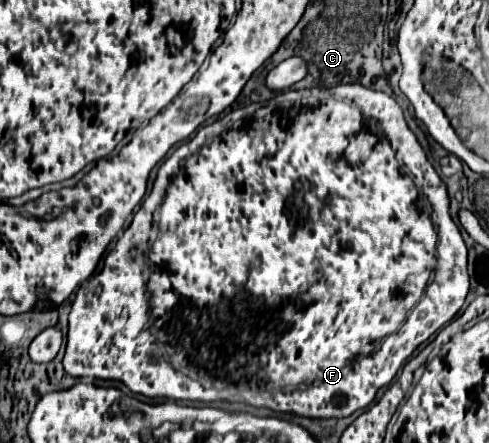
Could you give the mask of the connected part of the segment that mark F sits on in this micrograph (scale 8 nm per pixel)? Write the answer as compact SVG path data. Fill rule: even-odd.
M339 84L339 86L333 86L333 88L319 88L319 86L315 86L315 88L305 88L305 90L285 90L285 92L279 92L279 94L275 94L275 96L273 96L273 98L269 98L269 100L265 100L265 102L255 102L255 104L249 104L249 106L241 106L241 108L237 108L237 110L231 110L231 112L229 112L229 114L225 114L225 116L223 116L223 118L217 118L217 120L215 120L215 122L211 122L211 124L207 124L207 126L203 126L203 128L201 128L201 130L199 130L199 132L197 132L197 134L195 134L195 137L194 137L194 138L193 138L193 140L191 140L191 142L187 142L187 144L183 144L183 146L181 146L181 148L179 148L179 150L175 150L175 151L174 151L174 152L173 152L173 153L172 153L172 155L171 155L171 156L170 156L170 158L169 158L169 157L167 157L167 158L166 158L166 160L164 160L164 162L163 162L163 163L162 163L162 165L161 165L161 166L160 166L160 168L159 168L159 170L158 170L158 173L157 173L157 176L156 176L156 178L155 178L155 180L154 180L154 183L153 183L153 187L152 187L152 190L151 190L151 192L150 192L150 194L149 194L149 196L147 196L147 197L146 197L146 198L145 198L145 199L144 199L144 201L143 201L143 202L142 202L142 204L141 204L141 207L140 207L140 209L139 209L139 210L138 210L138 211L137 211L137 212L136 212L136 213L135 213L135 214L134 214L134 215L133 215L133 220L132 220L132 222L131 222L131 224L130 224L130 226L129 226L129 227L128 227L128 228L127 228L127 229L126 229L126 230L125 230L125 232L123 232L123 236L121 236L121 238L119 238L119 240L117 240L117 244L115 244L115 248L113 248L113 250L111 250L111 252L109 252L109 256L107 256L107 258L105 258L105 264L103 264L103 270L101 270L101 272L99 272L99 274L95 274L95 276L91 276L91 278L89 278L89 280L87 280L87 282L85 282L85 284L83 284L83 286L81 286L81 288L79 288L79 292L77 292L77 298L75 298L75 302L73 302L73 306L71 306L71 312L69 312L69 334L67 334L67 350L65 350L65 358L63 358L63 368L65 368L65 372L67 372L67 374L69 374L69 376L73 376L73 378L99 378L99 380L119 380L119 382L123 382L123 384L125 384L125 386L127 386L127 388L129 388L129 390L131 390L131 392L135 392L135 394L143 394L143 396L147 396L147 398L169 398L169 400L191 400L191 402L215 402L215 400L227 400L227 402L243 402L243 404L249 404L249 406L253 406L253 408L269 408L269 410L273 410L273 412L283 412L283 414L297 414L297 416L303 416L303 418L323 418L323 420L329 420L329 418L345 418L345 416L351 416L351 414L353 414L353 412L357 412L357 410L363 410L363 408L365 408L365 406L369 406L369 404L371 404L371 402L373 402L373 398L375 398L375 394L377 394L377 390L379 390L379 388L383 388L383 386L387 386L387 384L389 384L389 382L391 382L391 380L393 380L393 376L395 376L395 374L397 374L397 370L399 370L399 366L401 366L401 364L405 364L405 362L407 362L407 360L409 360L409 356L411 356L411 354L413 354L413 350L415 350L415 348L417 348L417 346L419 346L419 344L423 344L423 342L425 342L425 340L429 340L429 338L431 338L431 336L433 336L433 334L435 334L435 332L437 332L437 330L439 330L439 328L441 328L441 326L443 326L443 324L447 324L447 322L449 322L449 320L451 320L451 318L453 318L453 316L455 316L455 314L457 314L457 312L459 312L459 310L461 310L461 306L463 306L463 302L465 302L465 296L467 296L467 292L469 292L469 272L467 272L467 246L465 246L465 242L463 242L463 238L461 238L461 232L459 232L459 226L457 226L457 224L455 224L455 222L453 222L453 218L451 218L451 214L449 214L449 194L447 194L447 186L445 186L445 182L443 182L443 180L441 180L441 178L439 178L439 176L437 176L437 172L435 172L435 168L433 168L433 166L431 166L431 164L429 164L429 160L427 160L427 156L425 156L425 152L423 152L423 148L421 148L421 144L419 144L419 142L417 142L417 138L415 138L415 134L413 134L413 132L411 132L411 130L409 130L409 126L407 126L407 122L405 122L405 116L404 116L404 110L403 110L403 109L402 109L402 108L401 108L401 107L399 107L399 104L397 104L397 102L395 102L395 98L394 98L394 95L393 95L393 96L390 96L390 95L388 95L388 94L386 94L386 93L384 93L384 92L382 92L382 91L376 91L376 90L373 90L373 89L370 89L370 88L365 88L365 86L361 86L361 84ZM158 208L159 208L159 224L157 224L157 236L155 236L155 240L153 240L153 242L151 242L151 246L149 246L149 252L147 252L147 240L151 240L151 223L152 223L152 218L153 218L153 214L154 214L154 212L155 212L155 211L156 211L156 210L157 210L157 209L158 209ZM433 208L435 208L435 224L439 224L439 268L435 268L435 266L437 266L437 258L435 258L435 246L437 246L437 230L435 230L435 224L433 224L433 220L431 220L431 212L433 212ZM147 266L149 266L149 270L151 270L151 272L149 272L149 278L147 278L147 284L145 284L145 272L143 272L143 270L147 270ZM431 270L435 270L435 280L431 280L431 288L427 288L427 284L429 284L429 278L431 278ZM147 290L149 290L149 294L151 294L151 298L149 298L149 302L147 302L147 300L145 300L145 292L147 292Z

